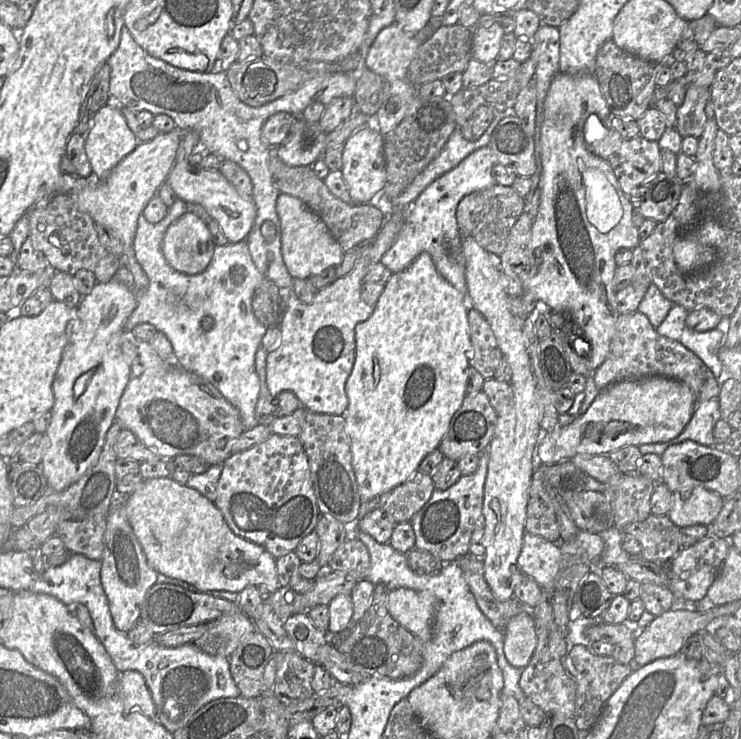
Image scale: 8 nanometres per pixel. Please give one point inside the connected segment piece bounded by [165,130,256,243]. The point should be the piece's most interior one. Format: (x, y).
(236, 215)

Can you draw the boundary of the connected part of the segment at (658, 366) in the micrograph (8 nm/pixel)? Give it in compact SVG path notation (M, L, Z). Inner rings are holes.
M638 310L620 314L608 356L593 375L594 382L600 390L626 379L647 376L676 379L688 385L696 404L717 398L720 392L719 383L706 364L680 342L659 335L648 317Z

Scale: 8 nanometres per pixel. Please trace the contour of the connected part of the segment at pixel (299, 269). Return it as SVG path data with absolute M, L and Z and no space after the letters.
M280 193L276 211L281 224L281 251L284 263L293 279L308 279L343 259L344 251L323 220L299 198Z

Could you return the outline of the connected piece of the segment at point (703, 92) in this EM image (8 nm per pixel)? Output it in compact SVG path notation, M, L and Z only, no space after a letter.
M688 88L686 97L681 106L677 108L677 122L675 129L682 138L693 136L700 138L708 120L705 107L710 100L710 88Z

